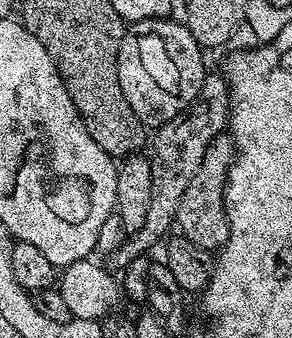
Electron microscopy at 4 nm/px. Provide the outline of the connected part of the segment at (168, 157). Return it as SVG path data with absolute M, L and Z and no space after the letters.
M206 72L203 87L199 87L199 95L187 108L175 115L167 123L156 126L151 144L147 149L149 166L151 167L151 208L147 211L147 219L139 231L128 234L125 241L111 254L111 260L118 267L130 265L137 257L144 257L149 248L160 242L174 228L179 199L183 199L183 191L187 191L187 183L195 179L195 171L199 171L199 163L203 163L203 151L211 143L213 137L226 132L229 119L229 89L220 72Z

